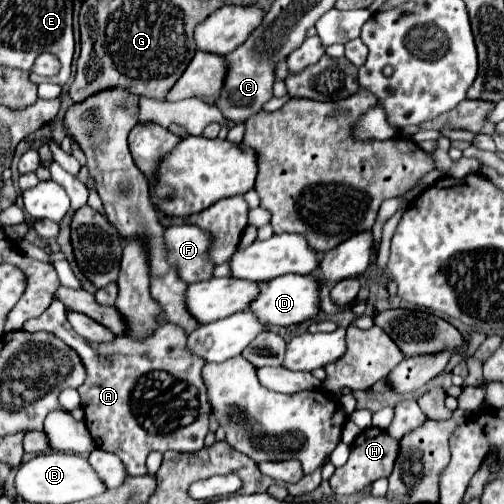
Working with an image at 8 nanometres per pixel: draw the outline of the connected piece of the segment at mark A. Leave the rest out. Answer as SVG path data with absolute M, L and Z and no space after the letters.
M54 300L42 316L28 320L24 330L52 332L78 352L88 370L86 382L78 388L84 422L96 446L120 456L128 475L148 474L146 456L152 450L196 452L204 446L204 436L210 426L208 388L204 388L200 376L204 362L184 348L186 334L182 328L164 324L148 340L116 338L108 344L94 344L72 330L64 314L64 304Z

